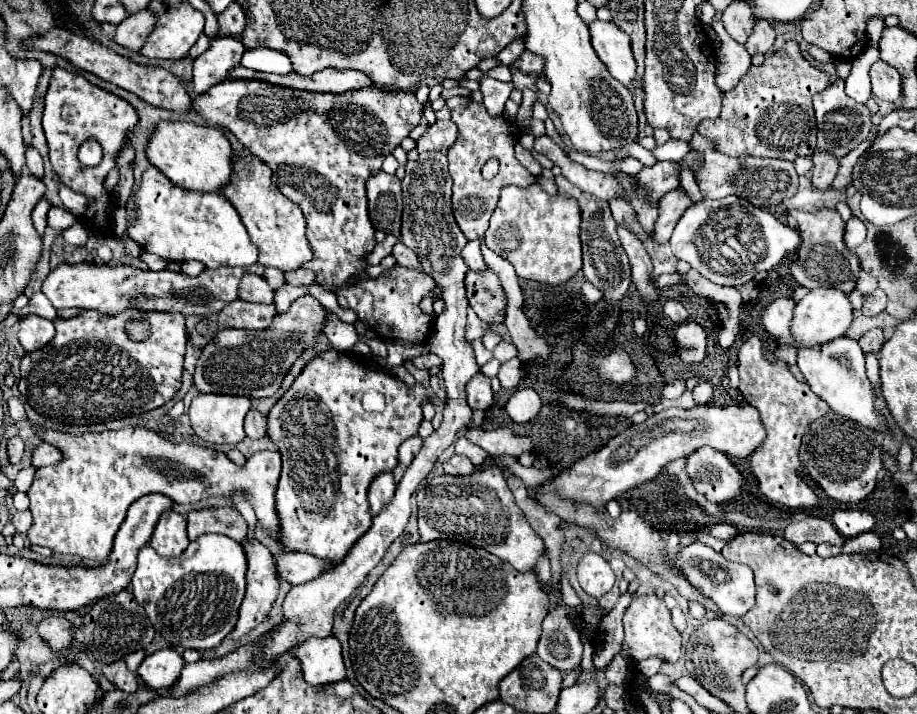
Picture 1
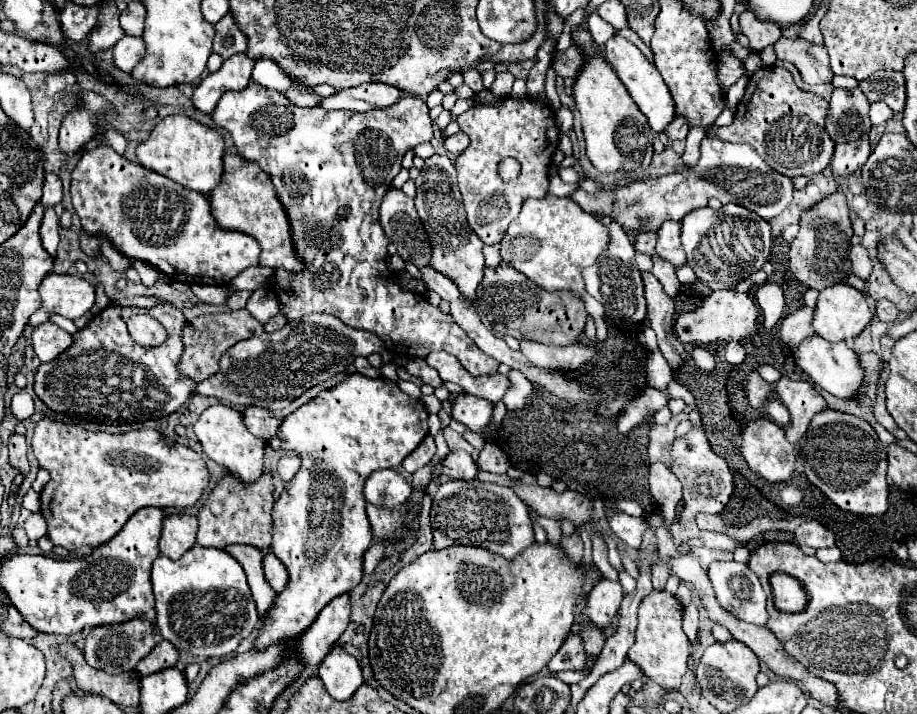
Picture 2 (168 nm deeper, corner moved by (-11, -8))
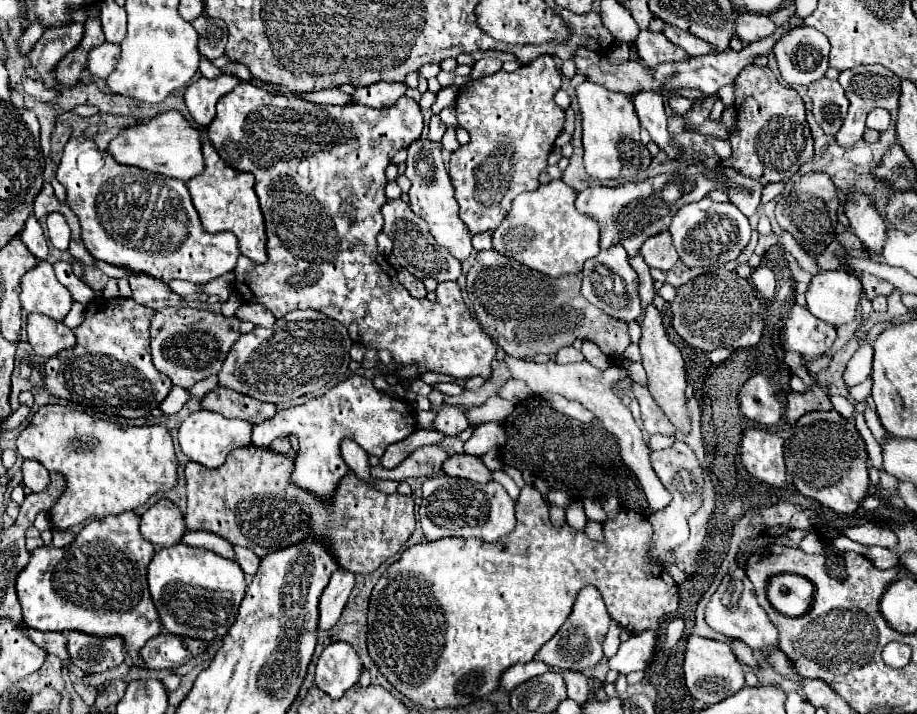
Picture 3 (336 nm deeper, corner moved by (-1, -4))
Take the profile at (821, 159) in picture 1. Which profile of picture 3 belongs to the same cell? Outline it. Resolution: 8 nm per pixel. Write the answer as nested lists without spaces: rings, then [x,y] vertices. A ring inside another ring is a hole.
[[[859,65],[859,67],[843,71],[841,77],[839,77],[839,83],[845,89],[845,95],[849,99],[851,107],[849,107],[849,113],[845,117],[845,123],[843,123],[841,131],[835,135],[835,141],[841,147],[851,147],[851,145],[855,145],[863,137],[865,117],[867,117],[867,113],[871,109],[875,109],[875,107],[883,107],[887,111],[897,109],[899,95],[901,95],[901,87],[899,87],[901,79],[897,79],[897,75],[893,71],[889,71],[887,67],[883,67],[883,65],[867,65],[867,67]]]

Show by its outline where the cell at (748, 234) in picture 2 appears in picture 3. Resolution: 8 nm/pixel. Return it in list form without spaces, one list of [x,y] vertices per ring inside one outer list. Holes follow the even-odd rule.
[[[701,199],[697,203],[683,205],[671,221],[669,233],[673,245],[679,253],[679,259],[687,267],[707,267],[707,265],[725,265],[737,261],[741,251],[751,239],[749,219],[733,203],[715,203],[711,199]]]

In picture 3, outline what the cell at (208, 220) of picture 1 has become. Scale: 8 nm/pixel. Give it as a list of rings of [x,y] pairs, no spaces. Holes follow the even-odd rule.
[[[77,137],[65,145],[65,153],[57,169],[57,179],[67,189],[67,205],[79,217],[83,229],[81,239],[87,251],[95,259],[101,259],[109,265],[127,267],[133,273],[145,273],[165,283],[169,283],[171,279],[183,279],[195,285],[203,285],[227,271],[233,271],[237,259],[241,257],[239,241],[233,233],[207,233],[203,229],[189,189],[183,181],[131,165],[121,165],[113,159],[111,153],[101,151],[93,139]]]

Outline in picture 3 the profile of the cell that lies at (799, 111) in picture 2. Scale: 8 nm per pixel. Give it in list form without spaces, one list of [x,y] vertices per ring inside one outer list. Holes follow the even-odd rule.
[[[747,65],[741,71],[741,75],[735,79],[735,111],[737,111],[737,129],[729,133],[733,153],[729,159],[725,159],[727,167],[737,167],[749,177],[763,179],[765,183],[775,183],[775,181],[789,181],[799,171],[801,165],[813,159],[813,137],[809,123],[805,119],[805,103],[795,89],[779,83],[769,67]]]

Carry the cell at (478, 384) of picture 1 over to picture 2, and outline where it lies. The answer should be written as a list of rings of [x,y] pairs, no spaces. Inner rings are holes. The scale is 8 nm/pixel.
[[[461,395],[453,403],[451,415],[455,417],[457,423],[465,425],[469,431],[481,433],[493,417],[493,405],[487,403],[487,399],[481,399],[481,397]]]

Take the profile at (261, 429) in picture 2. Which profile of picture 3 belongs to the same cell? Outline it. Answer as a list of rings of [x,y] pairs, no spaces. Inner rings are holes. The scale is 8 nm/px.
[[[217,387],[217,389],[209,391],[203,397],[201,407],[221,413],[227,419],[249,421],[251,425],[267,421],[277,411],[277,407],[273,403],[261,403],[261,401],[241,395],[237,391],[229,391],[227,387]]]

